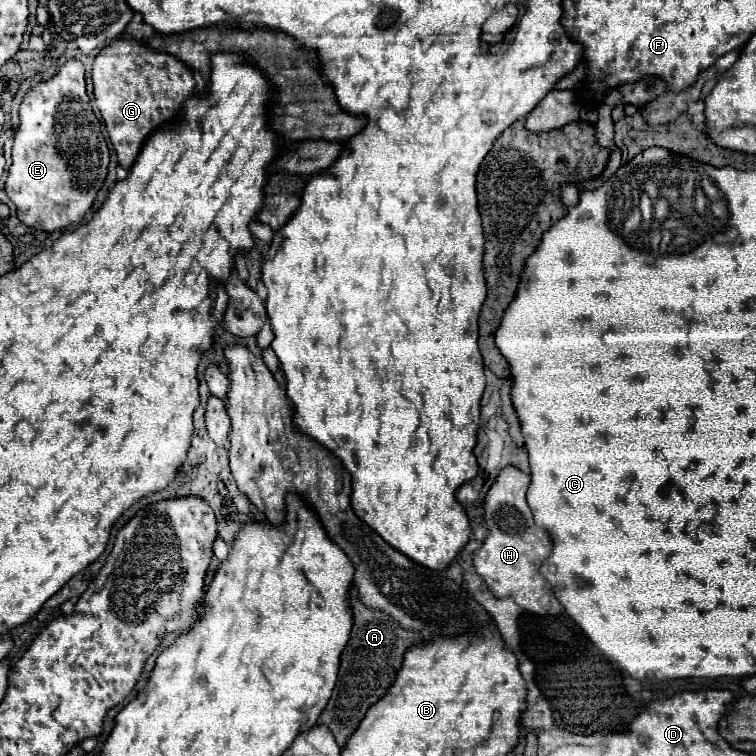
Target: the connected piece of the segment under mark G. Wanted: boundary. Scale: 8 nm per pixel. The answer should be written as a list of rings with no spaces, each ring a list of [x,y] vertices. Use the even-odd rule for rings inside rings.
[[[118,38],[102,48],[94,60],[92,84],[96,106],[106,124],[108,136],[114,144],[118,164],[126,170],[136,162],[142,144],[156,130],[174,122],[186,102],[194,94],[192,70],[178,58],[154,52],[138,40]]]

